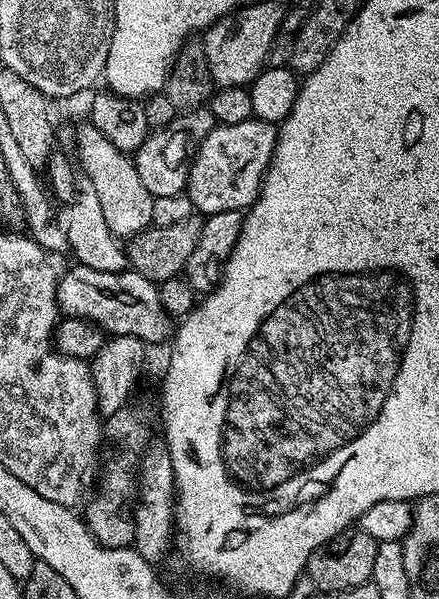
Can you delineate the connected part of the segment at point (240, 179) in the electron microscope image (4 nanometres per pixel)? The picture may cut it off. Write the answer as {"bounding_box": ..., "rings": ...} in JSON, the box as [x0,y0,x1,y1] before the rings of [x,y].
{"bounding_box":[185,119,277,214],"rings":[[[252,119],[232,125],[216,124],[190,158],[185,195],[200,214],[238,209],[246,211],[259,199],[259,186],[271,165],[277,129],[272,122]]]}

